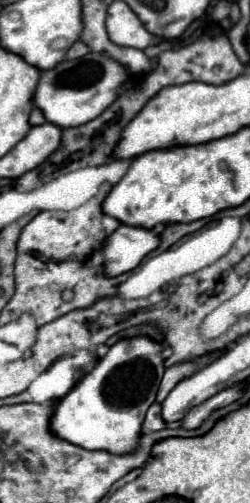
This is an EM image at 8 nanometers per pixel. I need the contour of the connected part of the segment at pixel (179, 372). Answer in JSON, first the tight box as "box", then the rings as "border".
{"box":[156,352,220,402],"border":[[[212,352],[210,356],[204,356],[204,358],[200,358],[198,362],[182,362],[182,364],[176,364],[176,366],[166,368],[166,372],[164,372],[162,380],[160,380],[160,386],[158,386],[156,402],[162,402],[162,400],[168,396],[168,392],[170,392],[180,380],[188,378],[188,376],[194,374],[200,366],[208,364],[210,360],[214,360],[214,358],[218,358],[218,356],[220,356],[220,352]]]}

